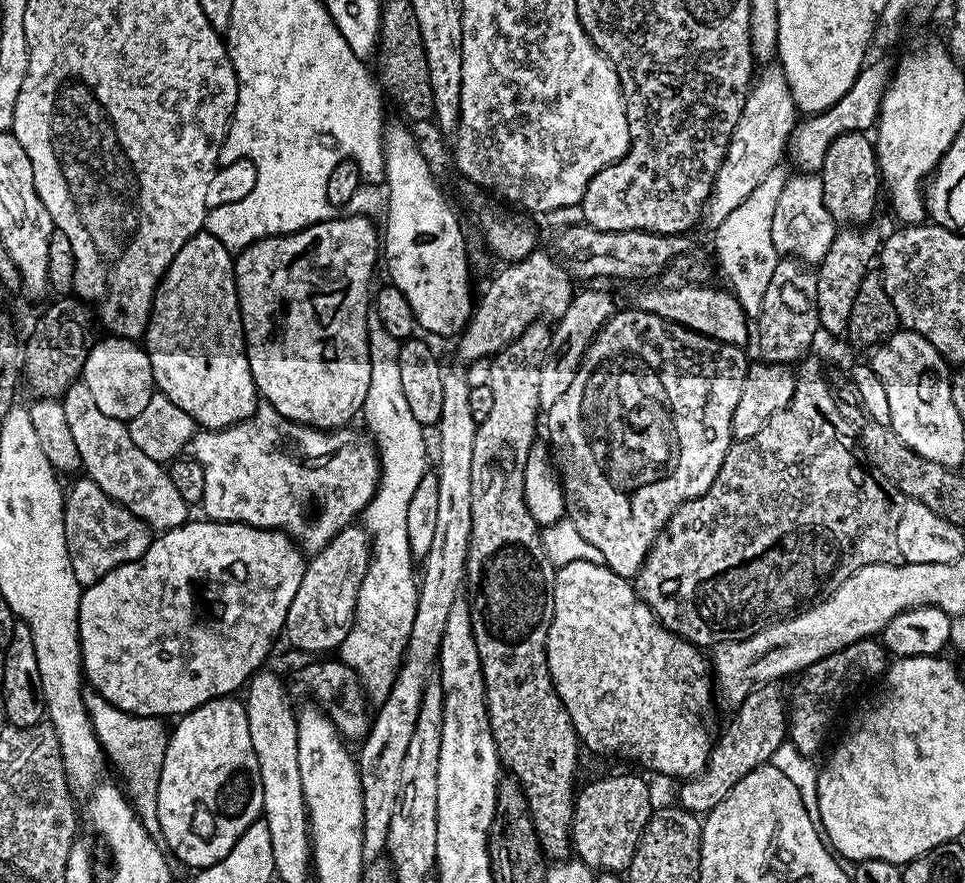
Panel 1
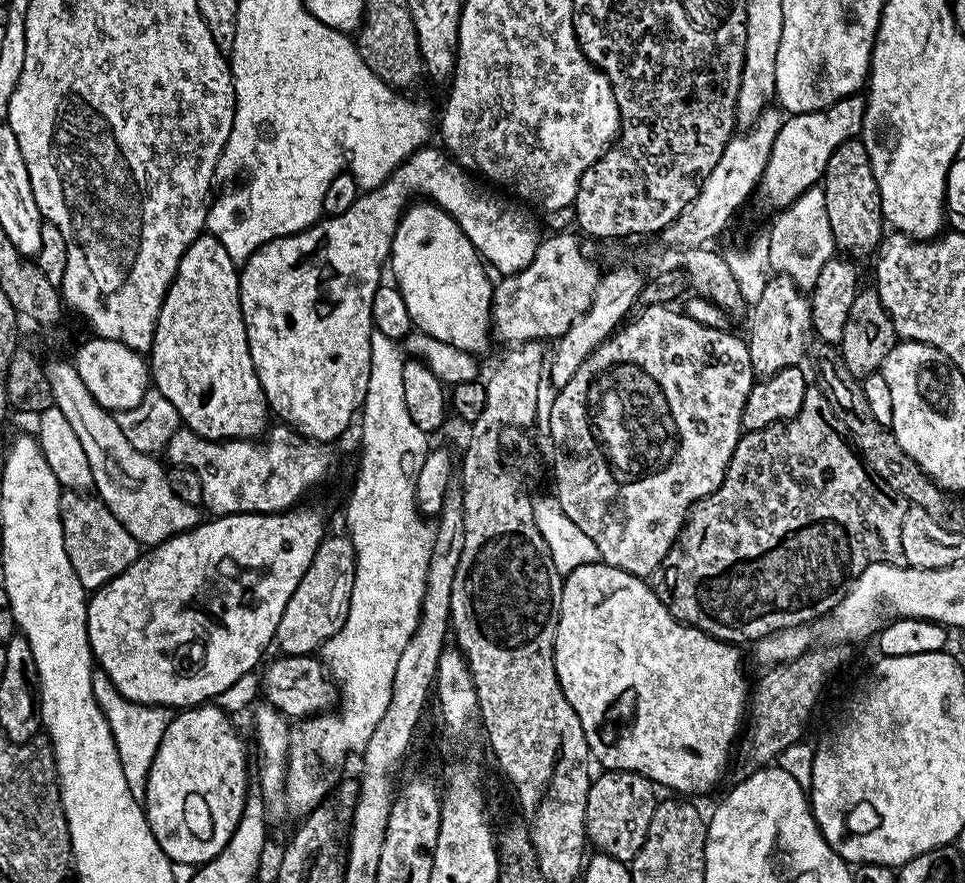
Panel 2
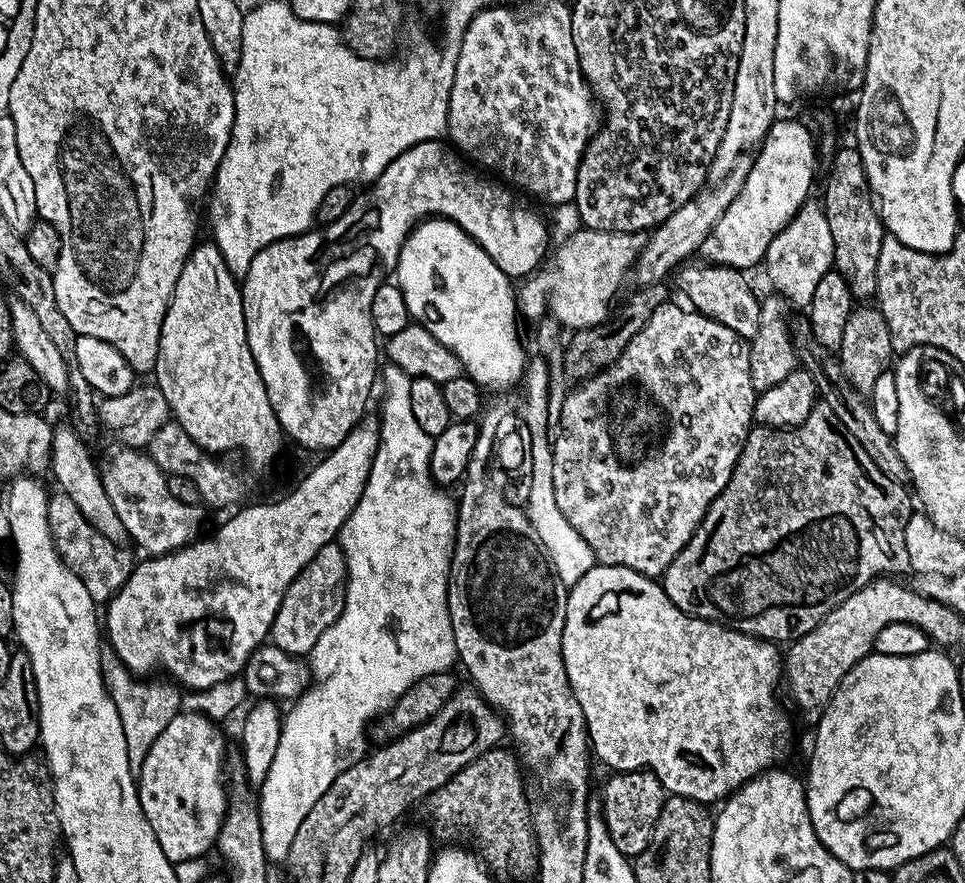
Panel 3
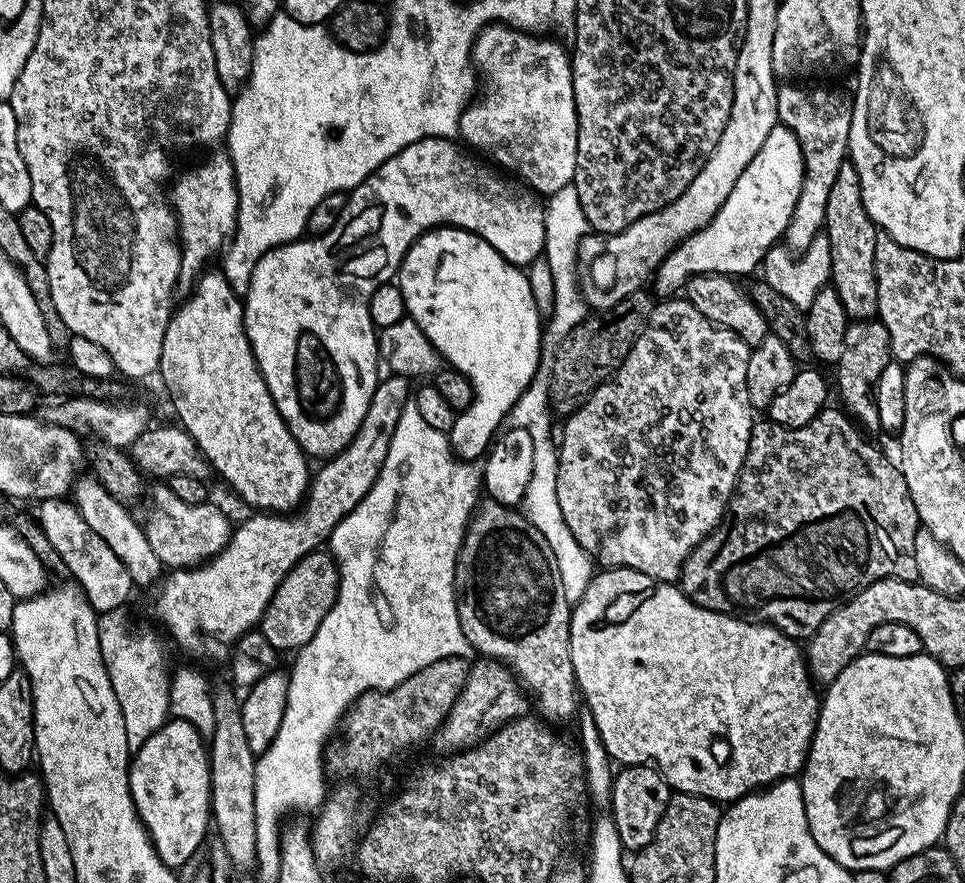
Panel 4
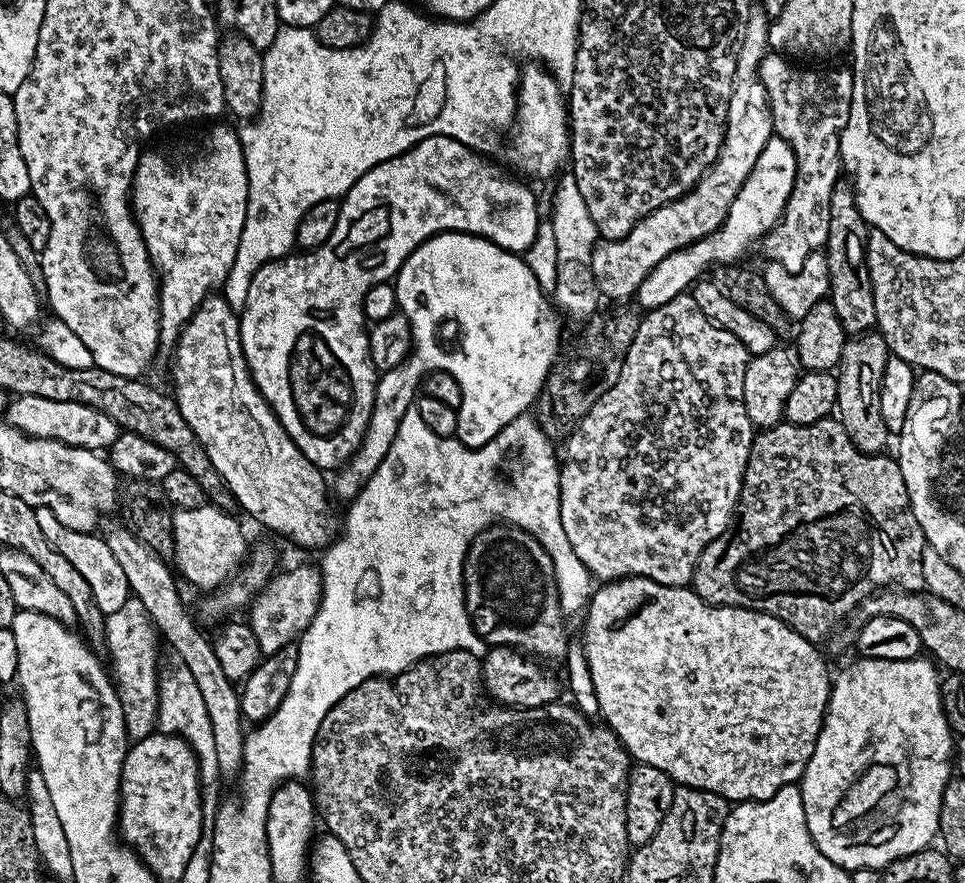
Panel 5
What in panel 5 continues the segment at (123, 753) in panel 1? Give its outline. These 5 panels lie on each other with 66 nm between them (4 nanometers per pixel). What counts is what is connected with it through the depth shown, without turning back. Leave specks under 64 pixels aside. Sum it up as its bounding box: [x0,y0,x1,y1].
[105,596,160,741]

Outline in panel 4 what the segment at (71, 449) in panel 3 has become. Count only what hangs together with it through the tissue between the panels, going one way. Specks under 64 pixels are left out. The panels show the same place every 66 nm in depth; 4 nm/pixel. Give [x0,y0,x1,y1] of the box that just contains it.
[72,474,162,589]

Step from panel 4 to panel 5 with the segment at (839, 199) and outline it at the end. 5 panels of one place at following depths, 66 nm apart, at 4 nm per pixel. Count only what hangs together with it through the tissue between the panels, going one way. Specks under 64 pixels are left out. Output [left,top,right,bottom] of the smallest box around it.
[822,183,876,337]

